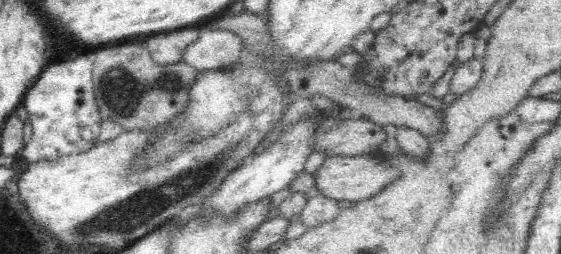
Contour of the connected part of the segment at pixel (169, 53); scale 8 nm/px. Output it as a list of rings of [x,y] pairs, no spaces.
[[[181,29],[153,35],[147,39],[147,49],[156,64],[169,65],[181,62],[185,48],[197,40],[199,32],[200,29]]]

